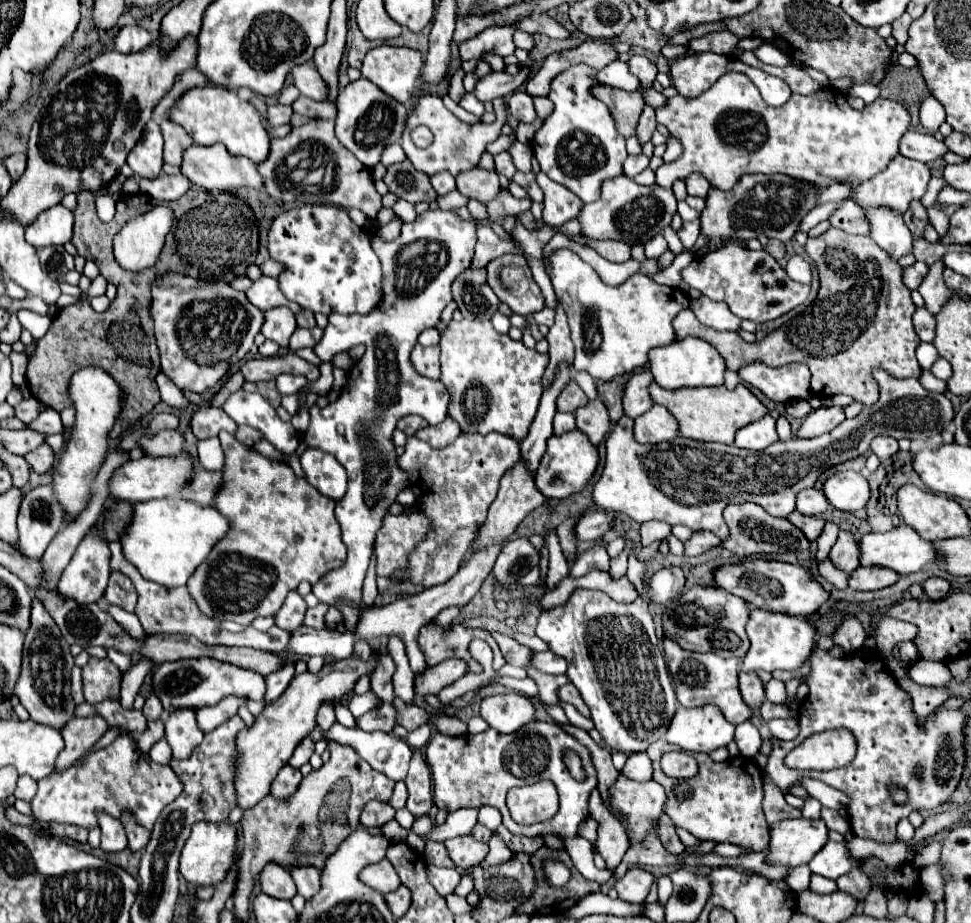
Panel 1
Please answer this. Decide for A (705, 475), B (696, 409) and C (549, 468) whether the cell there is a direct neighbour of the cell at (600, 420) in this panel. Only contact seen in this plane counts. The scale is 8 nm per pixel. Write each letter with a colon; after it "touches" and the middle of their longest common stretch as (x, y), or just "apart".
A: touches (607, 433)
B: apart
C: touches (586, 435)

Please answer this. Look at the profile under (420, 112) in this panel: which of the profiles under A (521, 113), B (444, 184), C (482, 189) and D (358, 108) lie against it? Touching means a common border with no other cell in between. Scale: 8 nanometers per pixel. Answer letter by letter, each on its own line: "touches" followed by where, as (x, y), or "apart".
A: touches (505, 106)
B: touches (443, 171)
C: touches (465, 171)
D: touches (403, 125)

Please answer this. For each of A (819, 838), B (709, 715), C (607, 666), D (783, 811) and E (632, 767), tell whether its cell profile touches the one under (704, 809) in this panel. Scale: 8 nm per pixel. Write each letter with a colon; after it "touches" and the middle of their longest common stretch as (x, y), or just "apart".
A: touches (769, 836)
B: touches (672, 744)
C: touches (652, 743)
D: touches (762, 800)
E: touches (651, 763)

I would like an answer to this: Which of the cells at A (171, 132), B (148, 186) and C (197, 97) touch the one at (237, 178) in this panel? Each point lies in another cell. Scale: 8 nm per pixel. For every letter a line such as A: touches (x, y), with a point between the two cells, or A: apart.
A: touches (183, 154)
B: touches (187, 178)
C: touches (226, 150)

